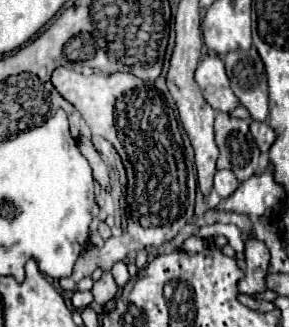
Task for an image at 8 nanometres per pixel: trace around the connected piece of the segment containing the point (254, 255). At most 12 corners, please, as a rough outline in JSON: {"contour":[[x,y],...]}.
{"contour":[[245,240],[245,278],[239,292],[253,296],[267,290],[269,250]]}

